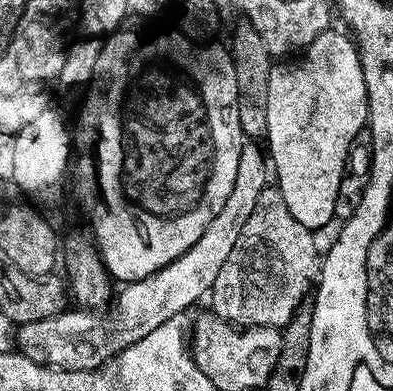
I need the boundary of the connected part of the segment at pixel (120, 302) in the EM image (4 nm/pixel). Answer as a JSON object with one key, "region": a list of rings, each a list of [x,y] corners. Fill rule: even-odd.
{"region":[[[255,143],[244,144],[237,159],[237,179],[233,179],[233,191],[229,191],[225,207],[221,207],[213,223],[209,223],[201,239],[197,239],[189,251],[153,271],[153,275],[145,279],[126,282],[120,288],[123,290],[120,293],[118,290],[102,311],[68,307],[52,317],[18,326],[18,352],[24,353],[33,363],[49,365],[53,369],[101,369],[112,359],[118,358],[125,347],[137,343],[137,339],[145,339],[145,335],[161,327],[161,323],[169,323],[169,319],[188,312],[192,308],[190,305],[197,304],[202,297],[204,300],[217,279],[217,271],[221,271],[225,259],[229,259],[229,251],[233,251],[233,243],[237,243],[241,227],[245,227],[249,215],[253,215],[253,207],[257,207],[261,191],[268,188],[269,169],[265,164],[264,150],[258,147]]]}

